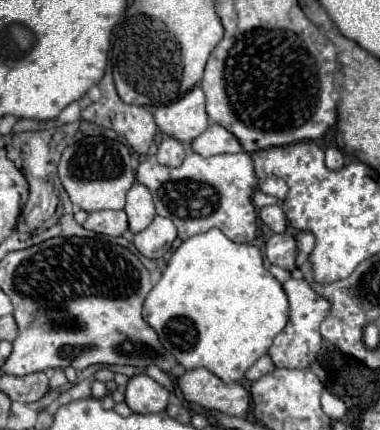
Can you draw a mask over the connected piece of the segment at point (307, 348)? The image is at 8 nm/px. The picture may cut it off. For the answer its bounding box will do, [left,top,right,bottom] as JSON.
[268,279,330,369]

